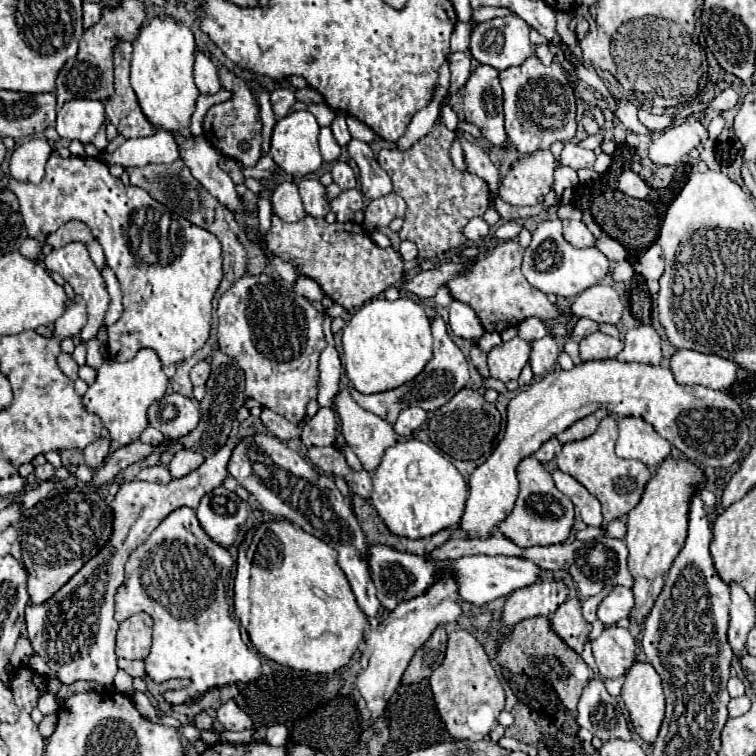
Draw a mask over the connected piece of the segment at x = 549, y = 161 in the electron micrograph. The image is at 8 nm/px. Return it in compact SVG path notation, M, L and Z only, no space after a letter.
M549 150L521 156L501 180L499 196L513 206L535 206L543 202L553 186L555 158Z

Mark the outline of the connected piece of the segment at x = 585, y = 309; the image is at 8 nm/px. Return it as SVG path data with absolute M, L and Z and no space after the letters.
M597 284L583 290L571 304L571 312L579 318L589 318L595 322L617 324L623 312L623 304L615 288L607 284Z

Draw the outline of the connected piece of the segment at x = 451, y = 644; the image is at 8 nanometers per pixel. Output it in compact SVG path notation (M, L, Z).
M455 630L449 634L445 660L431 674L429 682L439 716L453 738L481 740L487 738L489 732L497 726L497 716L505 706L505 692L487 652L473 634L465 630Z

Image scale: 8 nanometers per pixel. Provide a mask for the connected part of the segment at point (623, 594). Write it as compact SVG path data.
M615 586L615 590L603 598L603 602L599 604L597 610L597 618L605 624L605 626L613 626L617 624L621 618L627 618L631 614L635 606L635 598L633 592L629 588L623 586Z

